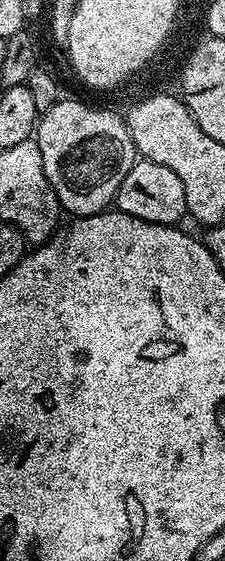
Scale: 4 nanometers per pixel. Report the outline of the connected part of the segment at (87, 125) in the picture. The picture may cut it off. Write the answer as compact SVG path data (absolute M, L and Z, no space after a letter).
M64 97L42 111L33 138L41 148L45 176L60 207L71 216L102 214L108 209L121 188L121 180L129 176L137 161L126 121L111 110L98 110L75 98Z

